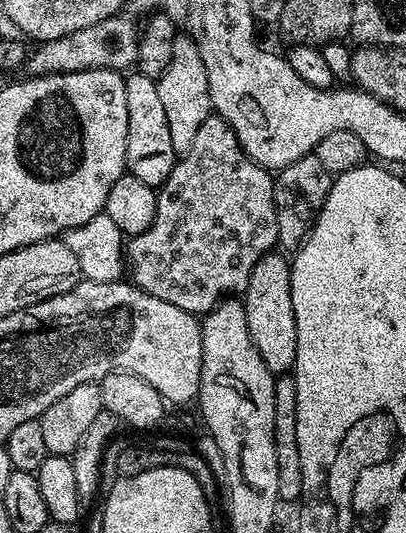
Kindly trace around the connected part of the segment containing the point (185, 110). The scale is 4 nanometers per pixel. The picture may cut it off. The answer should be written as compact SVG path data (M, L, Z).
M180 35L174 40L172 63L168 63L168 71L164 71L157 83L160 100L164 103L164 112L168 115L172 147L175 154L181 155L188 147L192 147L192 138L196 136L196 131L200 131L200 123L204 123L204 119L212 115L208 71L204 71L204 59L200 59L200 51L193 37Z

